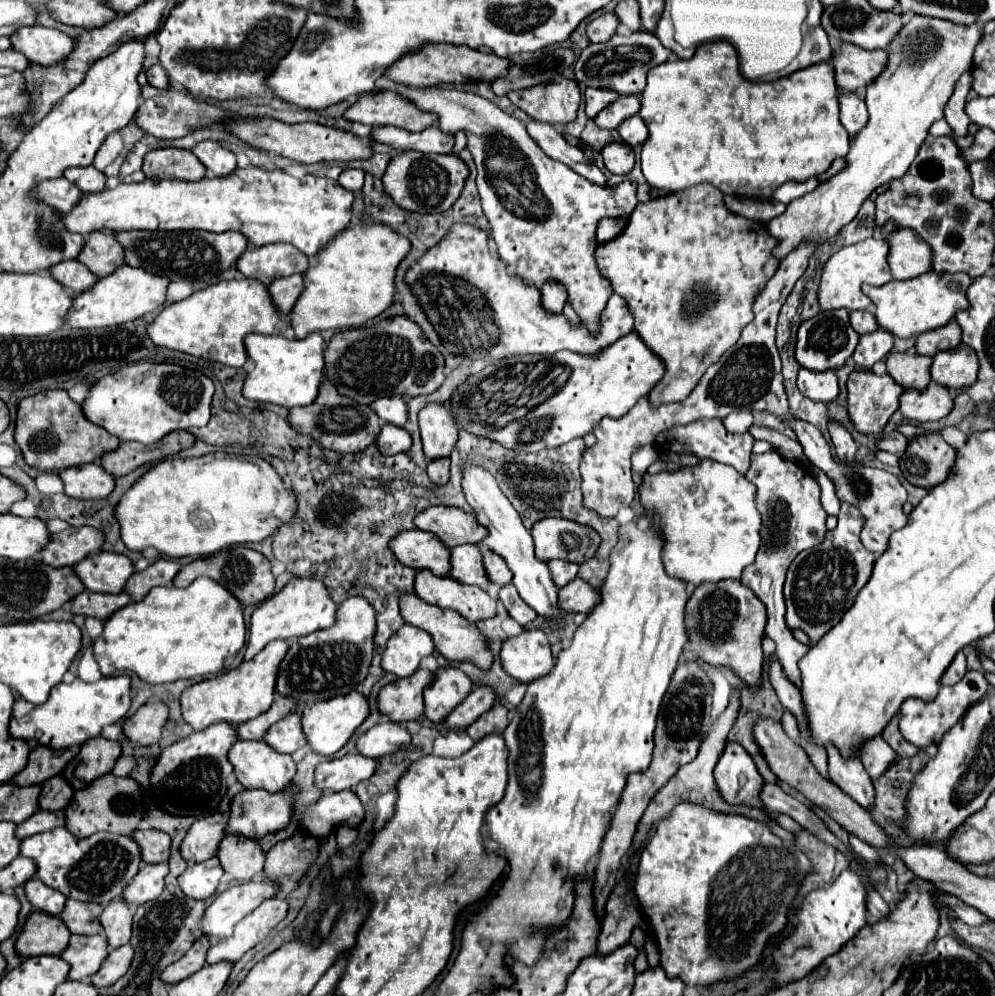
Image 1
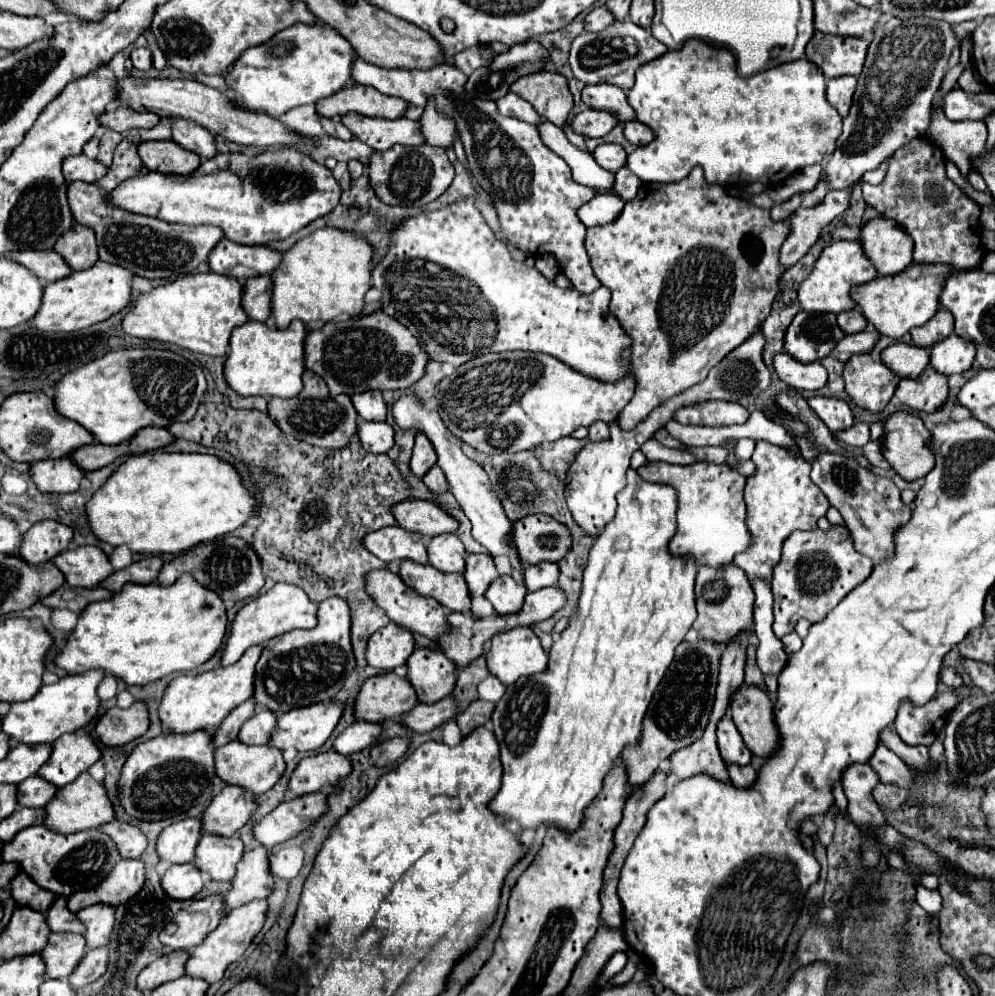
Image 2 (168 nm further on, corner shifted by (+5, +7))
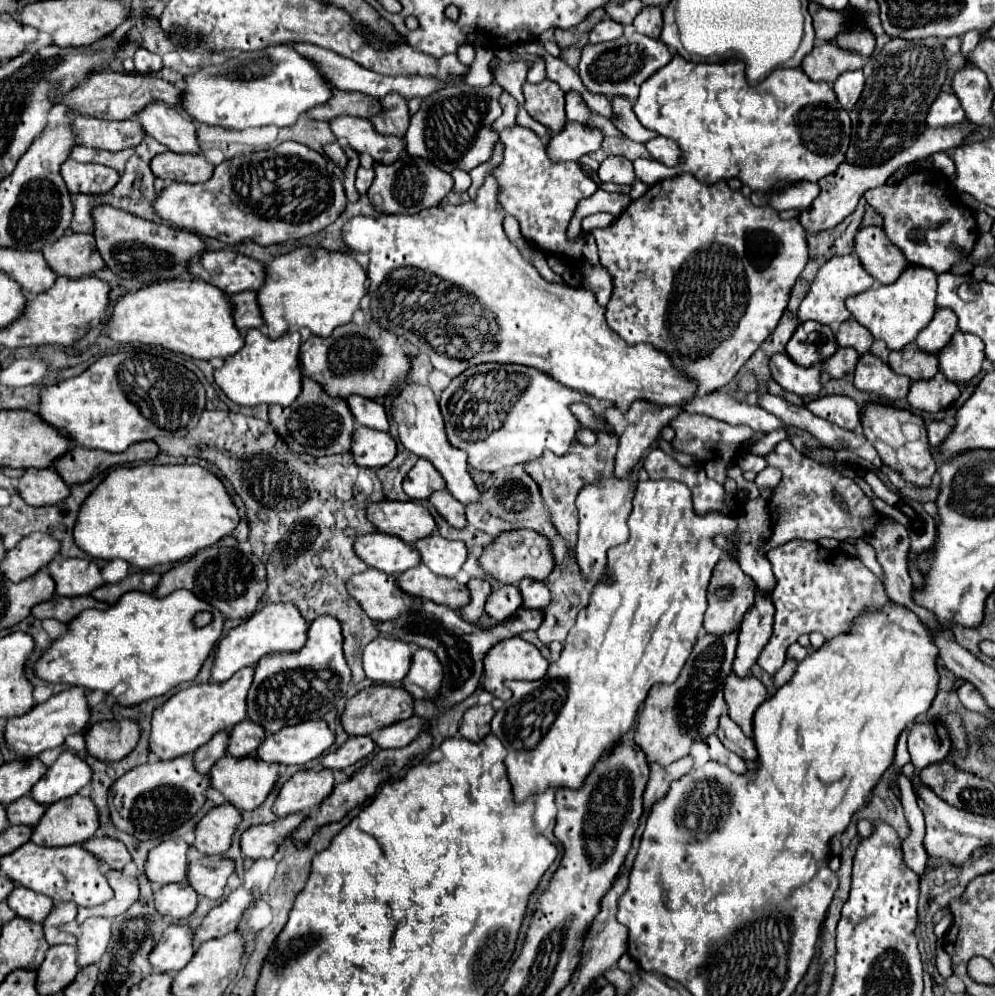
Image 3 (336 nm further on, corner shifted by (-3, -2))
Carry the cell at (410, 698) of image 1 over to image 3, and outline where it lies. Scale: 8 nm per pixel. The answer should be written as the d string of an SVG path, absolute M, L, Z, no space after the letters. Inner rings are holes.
M372 685L362 689L360 693L356 693L354 697L348 699L346 709L340 717L340 723L344 727L344 731L354 737L354 735L370 735L372 731L378 731L382 727L388 727L396 721L408 719L414 713L414 701L412 695L408 691L404 691L402 687L384 687L384 685Z

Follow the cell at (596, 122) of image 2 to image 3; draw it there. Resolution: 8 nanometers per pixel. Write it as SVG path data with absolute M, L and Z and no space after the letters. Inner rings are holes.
M568 121L564 129L550 137L546 153L552 163L578 161L582 155L594 153L602 143L602 131L576 121Z

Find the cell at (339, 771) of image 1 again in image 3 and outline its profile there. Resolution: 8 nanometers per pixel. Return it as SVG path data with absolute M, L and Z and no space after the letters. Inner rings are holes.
M308 769L294 773L280 789L272 811L278 817L292 813L308 813L314 805L320 805L334 789L334 771Z

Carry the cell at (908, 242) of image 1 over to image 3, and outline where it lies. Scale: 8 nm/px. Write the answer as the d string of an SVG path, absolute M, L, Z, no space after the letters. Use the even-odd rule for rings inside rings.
M864 227L856 233L854 251L862 267L882 285L894 283L902 275L908 261L902 257L902 251L890 243L882 227Z

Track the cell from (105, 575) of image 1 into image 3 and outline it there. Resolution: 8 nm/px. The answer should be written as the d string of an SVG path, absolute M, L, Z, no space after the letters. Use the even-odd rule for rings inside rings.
M58 555L48 563L48 573L56 583L58 595L90 595L104 583L96 563L88 559L62 559Z

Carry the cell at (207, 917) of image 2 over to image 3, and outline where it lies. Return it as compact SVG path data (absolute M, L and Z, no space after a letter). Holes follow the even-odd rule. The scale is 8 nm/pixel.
M188 923L170 925L154 945L148 961L154 973L174 975L194 955L194 927Z

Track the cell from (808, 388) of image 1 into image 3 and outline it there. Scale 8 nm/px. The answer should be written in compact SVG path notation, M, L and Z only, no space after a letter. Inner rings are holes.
M786 353L772 355L770 359L770 373L774 381L788 393L808 397L818 395L822 389L820 381L820 367L800 367L796 365Z

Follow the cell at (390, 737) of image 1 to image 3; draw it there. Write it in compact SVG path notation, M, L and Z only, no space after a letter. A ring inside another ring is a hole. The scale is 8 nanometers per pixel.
M350 737L342 747L324 755L320 761L320 767L332 769L332 771L344 769L344 767L354 765L356 761L364 759L368 753L372 753L372 749L374 749L374 743L370 737Z

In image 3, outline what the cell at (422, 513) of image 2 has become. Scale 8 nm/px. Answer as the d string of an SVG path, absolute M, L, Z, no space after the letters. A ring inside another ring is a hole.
M378 501L370 503L366 507L366 517L370 523L374 523L376 531L388 533L388 531L400 531L390 535L402 535L402 541L408 545L414 545L416 539L422 539L430 535L434 527L434 517L428 513L426 507L414 503L414 501Z

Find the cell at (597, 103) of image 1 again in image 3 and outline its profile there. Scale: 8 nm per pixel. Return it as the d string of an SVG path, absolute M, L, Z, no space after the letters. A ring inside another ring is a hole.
M614 97L612 99L612 109L614 109L614 125L632 141L636 143L648 143L650 139L654 139L658 133L648 131L646 127L642 127L642 123L636 119L630 101L626 101L624 97Z

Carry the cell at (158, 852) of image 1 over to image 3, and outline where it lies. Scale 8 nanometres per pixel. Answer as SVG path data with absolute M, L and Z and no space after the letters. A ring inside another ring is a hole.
M94 837L86 843L82 843L82 847L86 847L86 851L90 851L96 859L100 859L102 863L106 863L110 869L124 869L124 865L128 865L132 861L128 849L124 847L124 843L116 841L116 839L108 839L108 837Z

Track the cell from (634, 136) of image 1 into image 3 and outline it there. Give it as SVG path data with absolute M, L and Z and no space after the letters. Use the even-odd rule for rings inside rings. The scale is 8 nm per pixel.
M656 137L656 139L648 141L646 149L650 151L650 155L656 161L664 163L666 167L674 167L680 161L680 147L672 139L668 139L668 137Z

